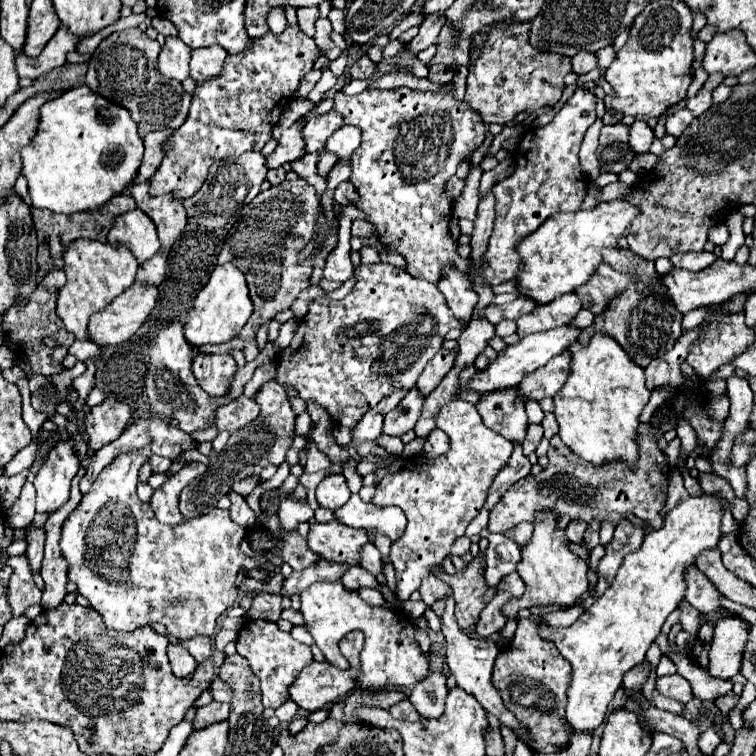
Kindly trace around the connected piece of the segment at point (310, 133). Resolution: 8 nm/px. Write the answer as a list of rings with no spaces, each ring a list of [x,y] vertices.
[[[329,110],[325,116],[309,116],[305,128],[303,128],[303,136],[305,136],[305,144],[307,144],[307,152],[315,152],[315,150],[323,150],[325,148],[325,140],[339,130],[341,124],[341,116],[337,116],[337,112]]]

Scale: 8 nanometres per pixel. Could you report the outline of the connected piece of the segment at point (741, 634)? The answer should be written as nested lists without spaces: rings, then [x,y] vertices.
[[[721,618],[717,628],[715,628],[715,636],[709,648],[709,664],[707,664],[707,674],[711,678],[719,678],[719,680],[731,680],[739,668],[741,668],[741,646],[745,646],[745,628],[749,624],[745,620],[739,618]]]

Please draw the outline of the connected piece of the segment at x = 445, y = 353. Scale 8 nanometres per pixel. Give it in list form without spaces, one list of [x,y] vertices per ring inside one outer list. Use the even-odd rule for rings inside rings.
[[[441,348],[441,352],[437,352],[437,356],[433,356],[433,360],[425,366],[421,376],[417,378],[415,390],[421,396],[427,396],[443,380],[443,376],[449,372],[449,368],[453,368],[453,362],[455,362],[455,352]]]

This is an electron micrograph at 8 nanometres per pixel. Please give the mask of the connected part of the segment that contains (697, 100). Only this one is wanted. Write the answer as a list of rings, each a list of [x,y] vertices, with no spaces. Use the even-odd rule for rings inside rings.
[[[709,74],[707,82],[703,84],[703,88],[689,100],[685,100],[685,108],[693,114],[693,116],[701,116],[709,106],[711,106],[711,98],[713,98],[713,90],[723,82],[723,74]]]

